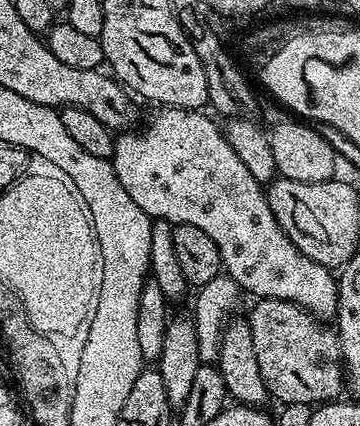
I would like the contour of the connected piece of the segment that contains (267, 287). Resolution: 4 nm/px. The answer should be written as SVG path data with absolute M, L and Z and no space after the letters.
M160 107L155 112L145 129L124 131L116 137L110 160L113 171L118 175L118 183L126 187L126 195L130 195L130 199L134 199L148 217L168 221L174 227L189 225L206 231L218 247L223 272L245 294L253 293L256 299L273 297L289 301L307 309L318 319L335 318L340 307L340 291L333 270L302 255L286 231L282 231L278 219L274 219L274 211L270 211L267 192L261 182L246 171L242 159L234 155L234 147L230 147L225 130L221 126L219 129L204 111Z

